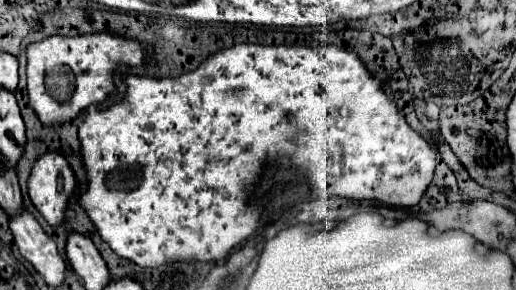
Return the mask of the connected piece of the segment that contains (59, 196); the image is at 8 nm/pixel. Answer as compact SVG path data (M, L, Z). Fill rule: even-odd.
M45 153L33 163L27 189L33 205L49 221L49 225L57 225L63 221L67 199L71 199L77 191L77 183L63 155Z

